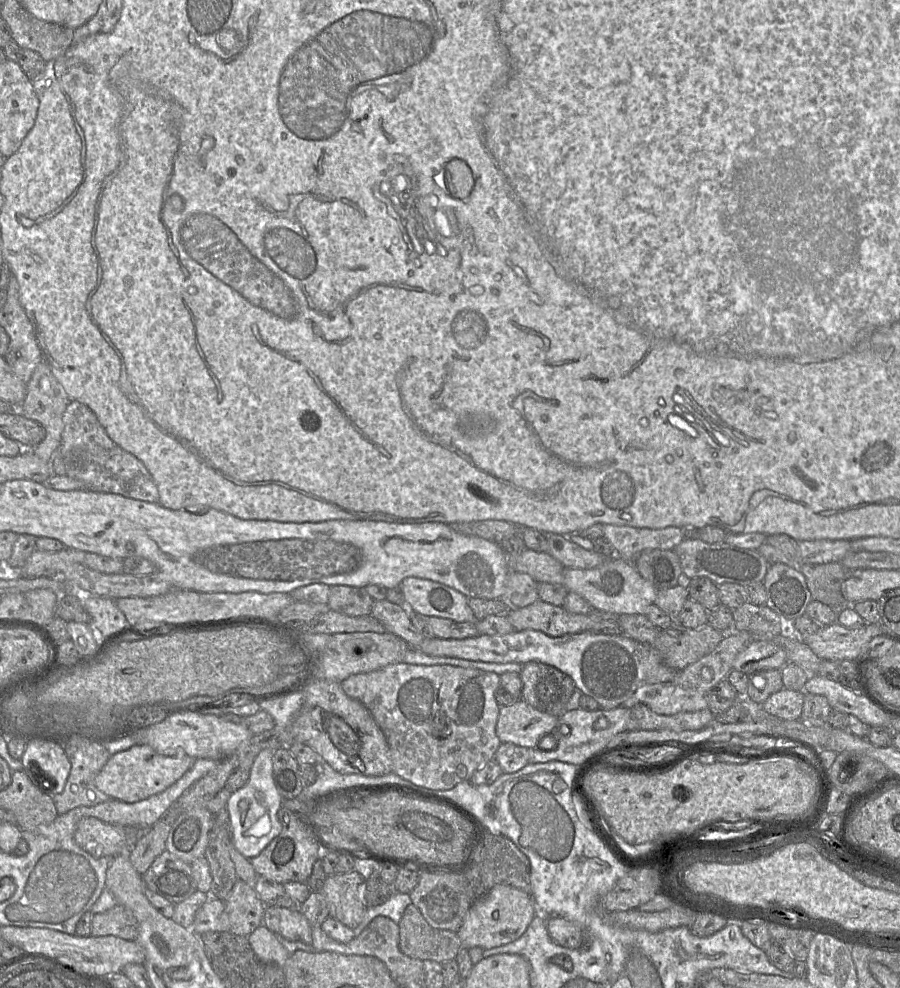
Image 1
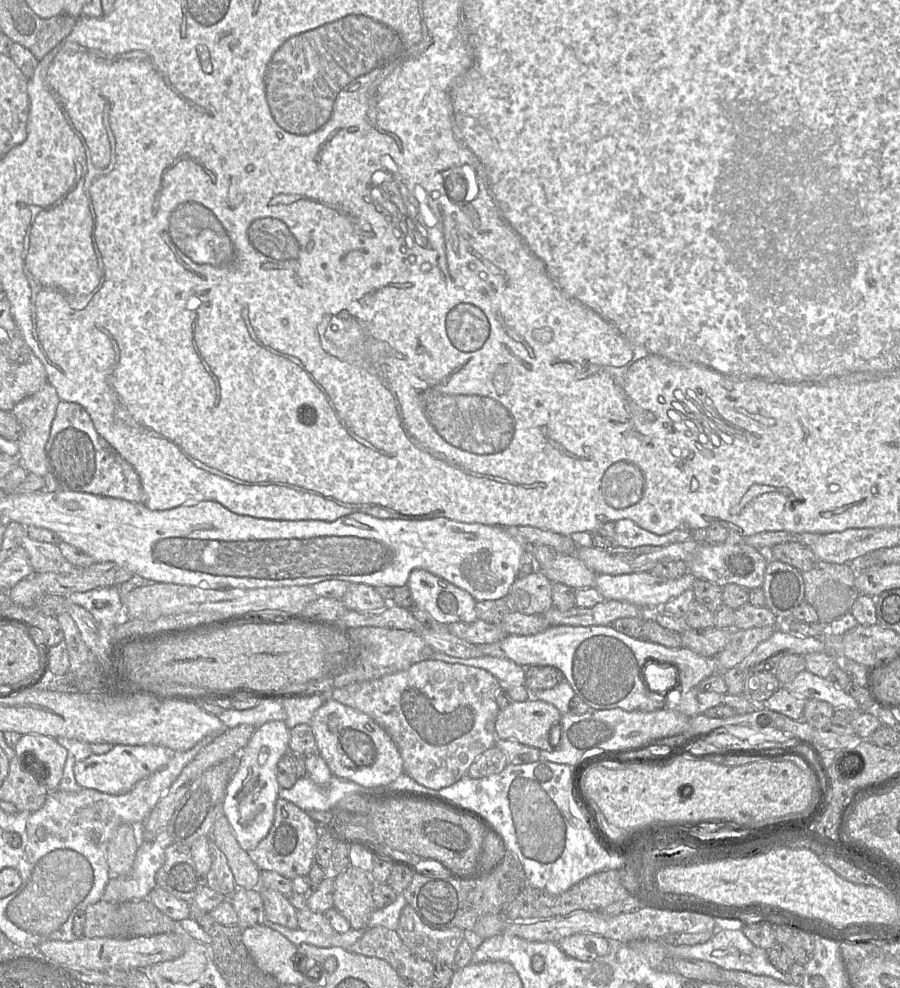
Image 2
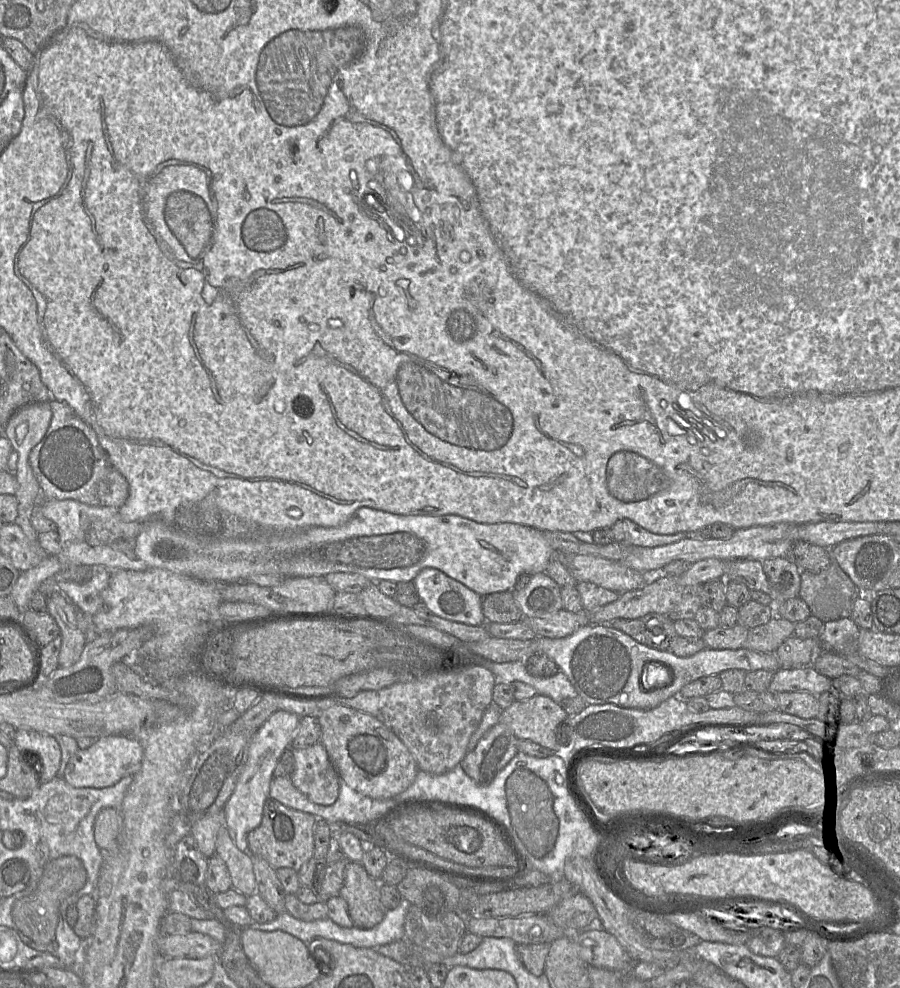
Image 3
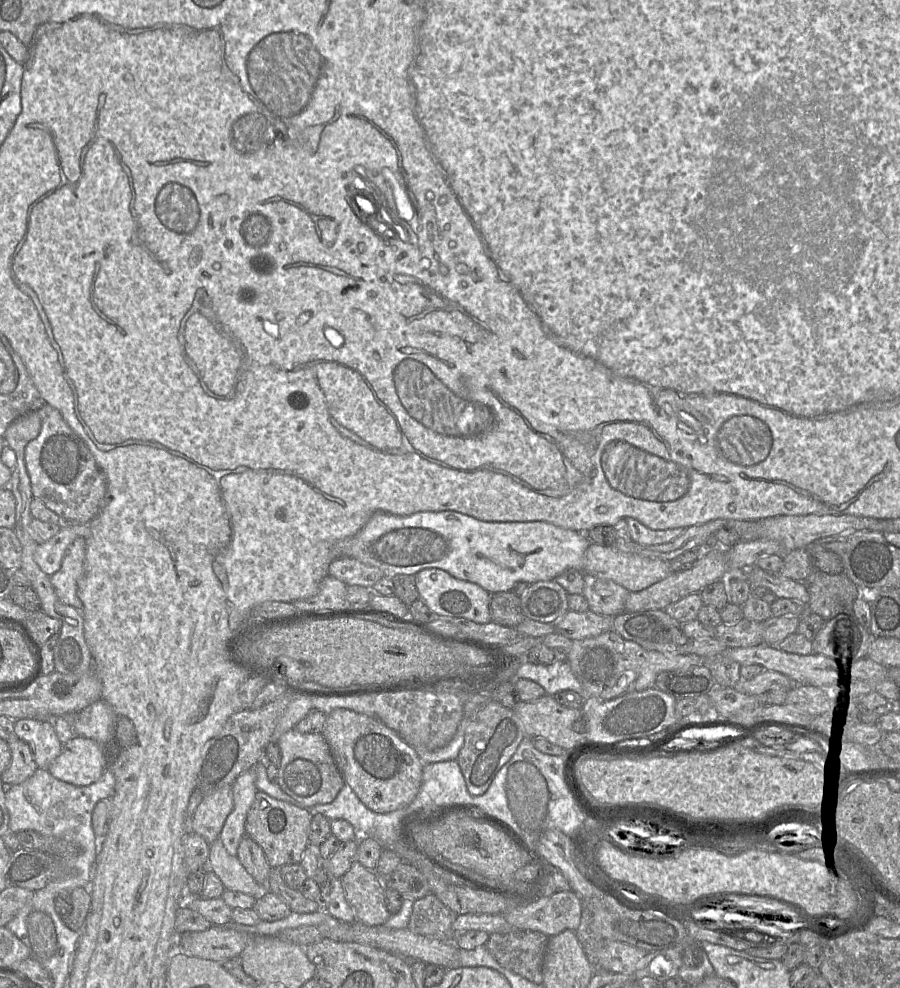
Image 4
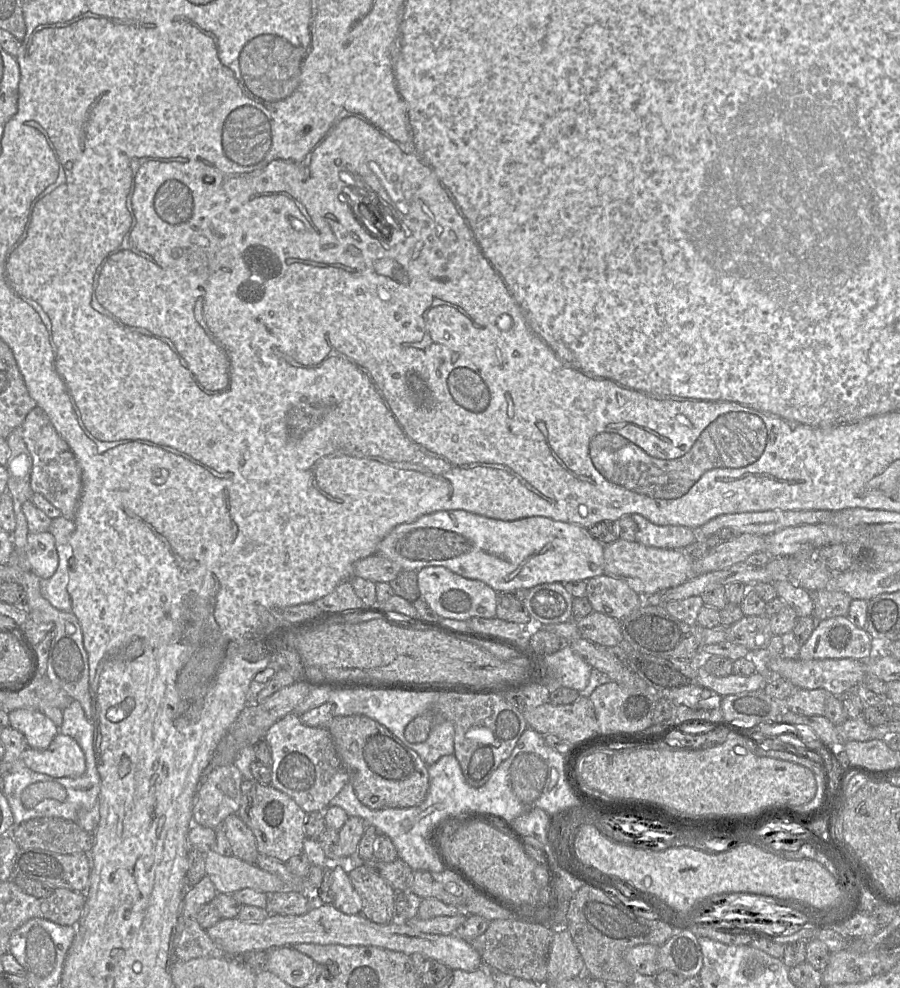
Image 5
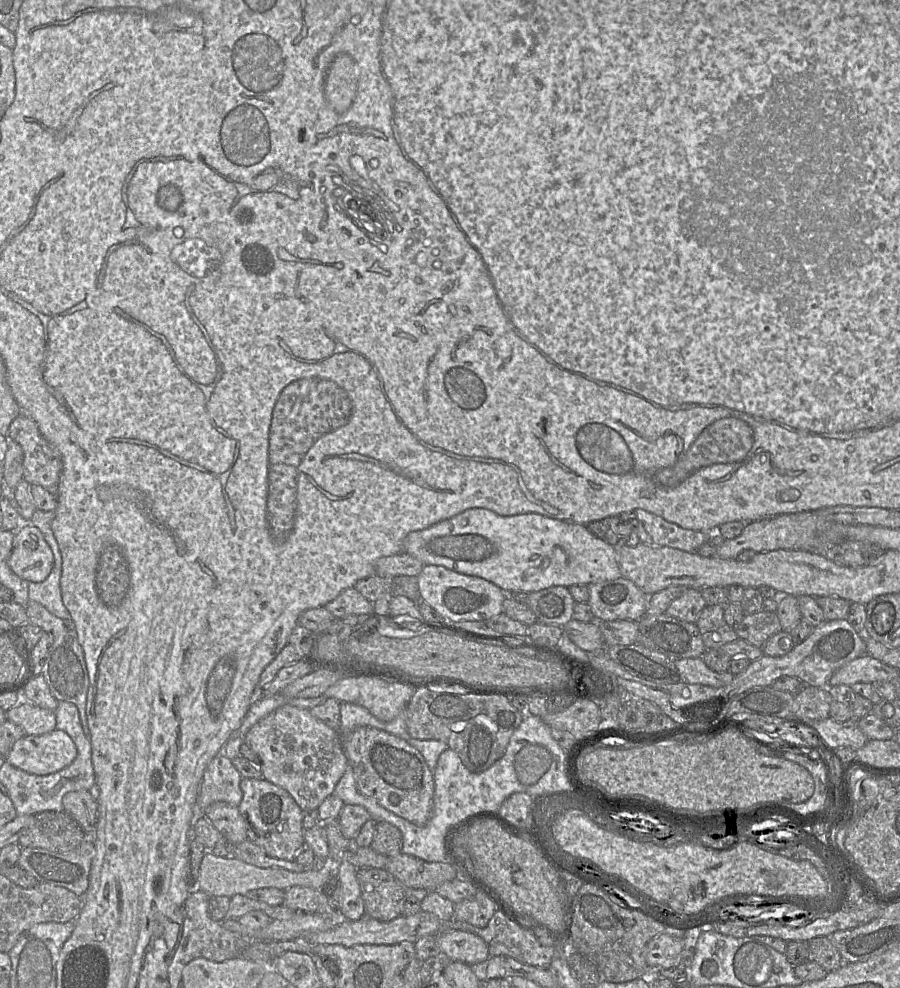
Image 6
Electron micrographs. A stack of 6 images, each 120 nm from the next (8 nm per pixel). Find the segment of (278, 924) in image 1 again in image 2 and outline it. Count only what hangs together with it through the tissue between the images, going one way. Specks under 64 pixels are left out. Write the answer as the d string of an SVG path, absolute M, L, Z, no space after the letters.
M258 887L260 892L266 921L279 924L289 929L297 929L297 910L289 902L288 898L276 890Z

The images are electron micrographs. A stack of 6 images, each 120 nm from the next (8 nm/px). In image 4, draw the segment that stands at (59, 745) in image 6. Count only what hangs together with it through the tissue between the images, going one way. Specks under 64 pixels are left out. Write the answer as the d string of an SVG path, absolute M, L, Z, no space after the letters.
M74 736L62 744L61 753L49 765L48 771L55 778L75 786L88 786L97 782L107 768L106 746L82 736Z

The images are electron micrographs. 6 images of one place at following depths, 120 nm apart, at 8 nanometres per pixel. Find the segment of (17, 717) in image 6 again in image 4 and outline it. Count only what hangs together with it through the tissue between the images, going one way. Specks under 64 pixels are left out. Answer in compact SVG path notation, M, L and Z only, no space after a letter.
M21 718L15 720L14 735L30 746L39 769L47 770L61 753L62 744L47 719Z

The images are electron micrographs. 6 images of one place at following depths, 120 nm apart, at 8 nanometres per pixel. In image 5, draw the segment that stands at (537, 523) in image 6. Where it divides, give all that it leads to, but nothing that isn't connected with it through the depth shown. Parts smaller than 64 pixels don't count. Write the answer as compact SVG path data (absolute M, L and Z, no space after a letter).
M441 510L396 526L375 554L397 563L404 571L444 566L463 577L483 581L497 593L544 583L587 581L604 574L604 545L587 528L544 516L509 521L466 510Z

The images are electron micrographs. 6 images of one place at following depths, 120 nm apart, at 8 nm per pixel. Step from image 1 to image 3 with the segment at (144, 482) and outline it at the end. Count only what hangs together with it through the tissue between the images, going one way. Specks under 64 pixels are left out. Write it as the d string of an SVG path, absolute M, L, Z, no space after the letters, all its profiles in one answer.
M51 400L52 418L43 439L31 450L29 463L46 500L76 500L119 509L129 496L125 477L116 470L93 429L65 402Z

